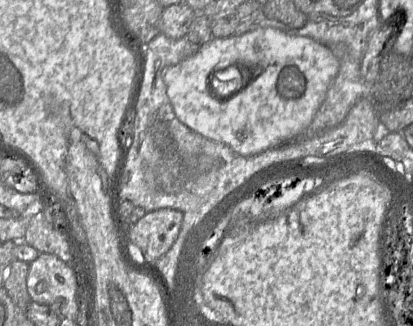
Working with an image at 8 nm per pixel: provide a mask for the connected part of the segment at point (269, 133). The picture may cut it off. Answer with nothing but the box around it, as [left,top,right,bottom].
[163,27,339,156]

